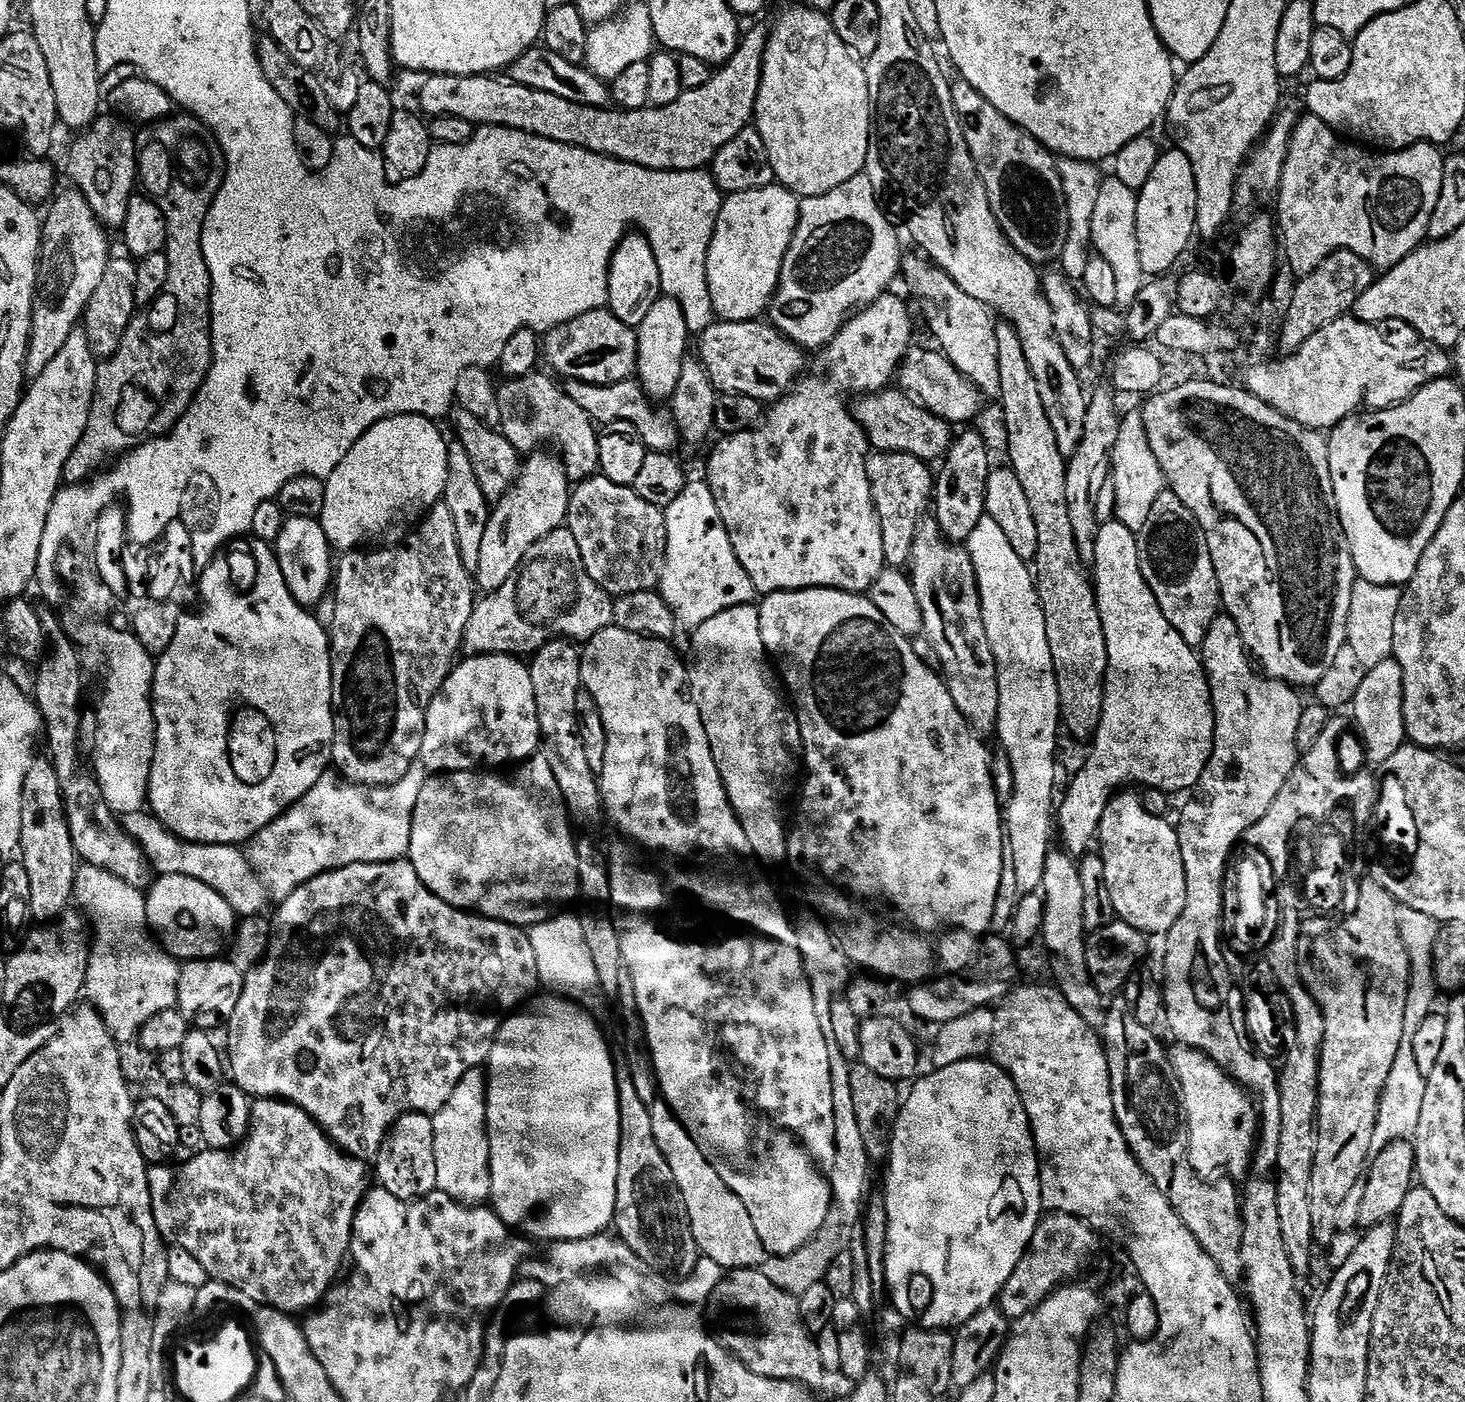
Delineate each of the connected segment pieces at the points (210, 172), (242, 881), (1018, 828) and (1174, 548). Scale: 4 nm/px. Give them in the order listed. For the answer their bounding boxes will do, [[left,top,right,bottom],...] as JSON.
[[64,118,226,485],[122,811,270,917],[966,514,1062,896],[1140,490,1222,649]]

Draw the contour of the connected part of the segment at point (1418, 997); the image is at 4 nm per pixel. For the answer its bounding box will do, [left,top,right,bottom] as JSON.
[1373,907,1442,1148]

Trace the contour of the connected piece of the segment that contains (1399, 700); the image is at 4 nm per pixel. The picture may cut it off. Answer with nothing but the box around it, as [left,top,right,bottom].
[1350,658,1405,766]

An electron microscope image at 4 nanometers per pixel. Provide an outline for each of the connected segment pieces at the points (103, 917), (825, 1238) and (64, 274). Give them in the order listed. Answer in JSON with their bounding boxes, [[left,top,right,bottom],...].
[[74,863,181,1045],[774,1046,870,1297],[24,190,110,378]]

